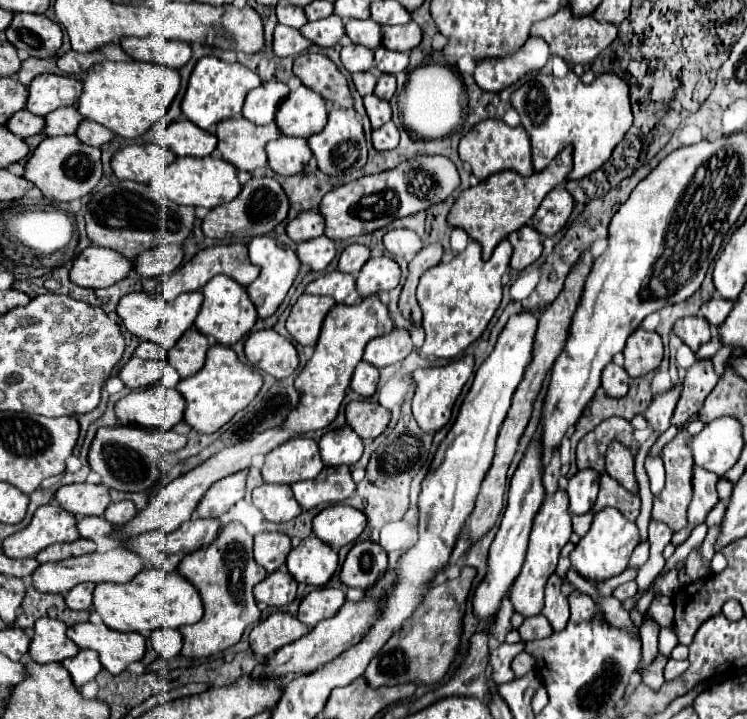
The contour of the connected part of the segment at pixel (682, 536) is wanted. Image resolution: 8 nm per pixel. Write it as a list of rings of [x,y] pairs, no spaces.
[[[694,466],[694,474],[692,474],[692,486],[694,486],[694,498],[688,506],[688,526],[680,532],[676,532],[672,536],[672,544],[674,546],[680,546],[686,542],[686,538],[690,536],[690,532],[704,524],[708,512],[718,504],[718,492],[716,492],[716,482],[718,482],[718,476],[700,468],[700,466]]]

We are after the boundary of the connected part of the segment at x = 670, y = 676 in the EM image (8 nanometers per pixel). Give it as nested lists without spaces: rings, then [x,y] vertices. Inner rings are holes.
[[[668,660],[668,664],[666,664],[666,668],[664,668],[664,678],[666,680],[674,680],[674,678],[678,678],[678,676],[682,676],[684,672],[686,672],[686,668],[688,668],[688,660]]]

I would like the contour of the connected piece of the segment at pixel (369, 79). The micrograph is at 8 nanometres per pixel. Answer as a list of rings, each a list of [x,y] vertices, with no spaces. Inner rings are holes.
[[[370,72],[352,74],[352,80],[354,80],[354,86],[356,86],[360,96],[366,96],[366,94],[374,92],[374,86],[376,86],[376,76],[374,74],[370,74]]]

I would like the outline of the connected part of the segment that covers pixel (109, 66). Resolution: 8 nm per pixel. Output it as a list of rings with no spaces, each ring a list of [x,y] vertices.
[[[98,62],[88,70],[82,84],[84,90],[78,100],[78,112],[86,120],[110,128],[114,134],[136,138],[164,116],[166,108],[178,94],[180,74],[178,70],[152,62]]]

